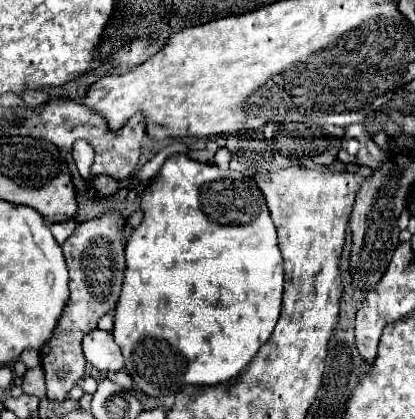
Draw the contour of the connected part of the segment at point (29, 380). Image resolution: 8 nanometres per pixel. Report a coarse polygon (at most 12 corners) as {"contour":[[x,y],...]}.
{"contour":[[41,365],[23,377],[23,391],[45,397],[45,376]]}

